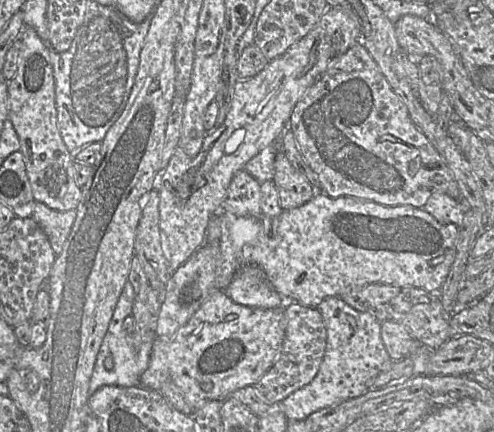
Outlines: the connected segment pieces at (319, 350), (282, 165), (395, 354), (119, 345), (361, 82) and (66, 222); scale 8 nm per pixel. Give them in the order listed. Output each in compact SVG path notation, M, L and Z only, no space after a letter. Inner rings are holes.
M288 302L283 308L285 331L281 349L270 369L254 385L259 396L277 404L309 384L317 375L327 343L326 327L318 308Z
M279 141L277 144L280 149L275 157L273 181L278 190L282 209L289 210L307 203L315 196L317 190L292 166Z
M393 321L381 322L381 338L389 356L395 362L410 358L422 345L402 325Z
M128 280L121 292L117 305L115 307L113 316L111 318L107 333L101 343L99 352L97 354L94 370L90 380L90 393L92 394L100 387L105 385L115 385L121 387L131 387L140 385L140 376L147 369L150 360L150 354L153 346L153 342L157 335L157 326L155 329L145 329L143 334L133 335L137 333L126 333L123 330L123 321L127 316L132 315L133 303L135 300L135 291L133 289L132 283Z
M361 42L336 57L307 89L295 104L288 126L304 160L317 174L321 192L332 198L347 196L384 206L422 208L432 194L443 193L465 203L445 160L413 123L407 107Z
M36 202L32 217L48 236L52 249L58 256L69 236L75 221L76 211L58 211L49 208L42 202Z

